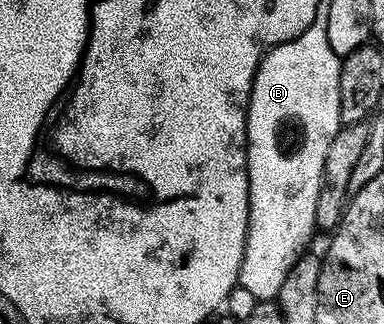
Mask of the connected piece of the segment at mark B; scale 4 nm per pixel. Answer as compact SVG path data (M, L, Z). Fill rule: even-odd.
M318 21L307 25L307 29L299 37L295 37L286 43L280 43L278 47L271 47L261 57L261 64L257 66L257 72L253 78L253 88L249 94L249 112L247 113L247 161L249 162L249 232L245 238L245 259L241 262L241 272L237 278L238 284L252 293L258 301L273 301L278 298L283 281L288 277L288 271L295 265L301 255L306 254L309 238L317 227L315 209L319 201L319 193L325 178L325 162L327 161L327 149L331 149L331 141L341 132L343 126L341 114L339 113L339 73L341 72L342 56L331 49L331 41L327 41L327 25ZM293 122L295 126L301 127L303 141L295 153L295 162L285 157L281 151L281 130L285 123Z

